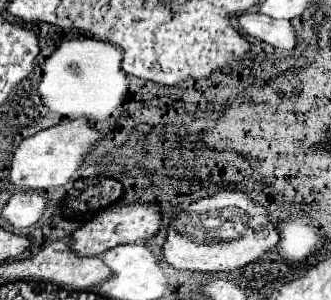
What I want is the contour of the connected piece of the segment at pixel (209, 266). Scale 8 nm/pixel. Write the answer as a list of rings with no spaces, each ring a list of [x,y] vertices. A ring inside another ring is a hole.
[[[220,190],[214,196],[198,198],[188,204],[188,208],[176,208],[172,214],[172,226],[174,228],[166,232],[162,256],[176,270],[238,270],[280,242],[280,234],[270,222],[268,210],[250,200],[246,192],[236,190]]]

